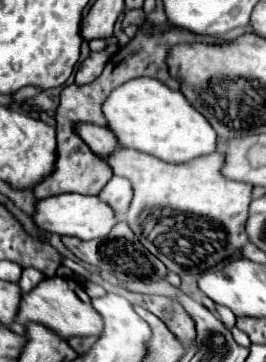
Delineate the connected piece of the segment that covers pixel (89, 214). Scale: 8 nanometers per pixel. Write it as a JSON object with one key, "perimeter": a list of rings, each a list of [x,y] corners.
{"perimeter":[[[59,194],[45,200],[37,200],[33,222],[39,230],[59,234],[59,236],[75,236],[81,240],[101,238],[105,236],[111,226],[115,226],[121,218],[111,212],[107,204],[103,204],[97,196],[83,196],[83,194]]]}

